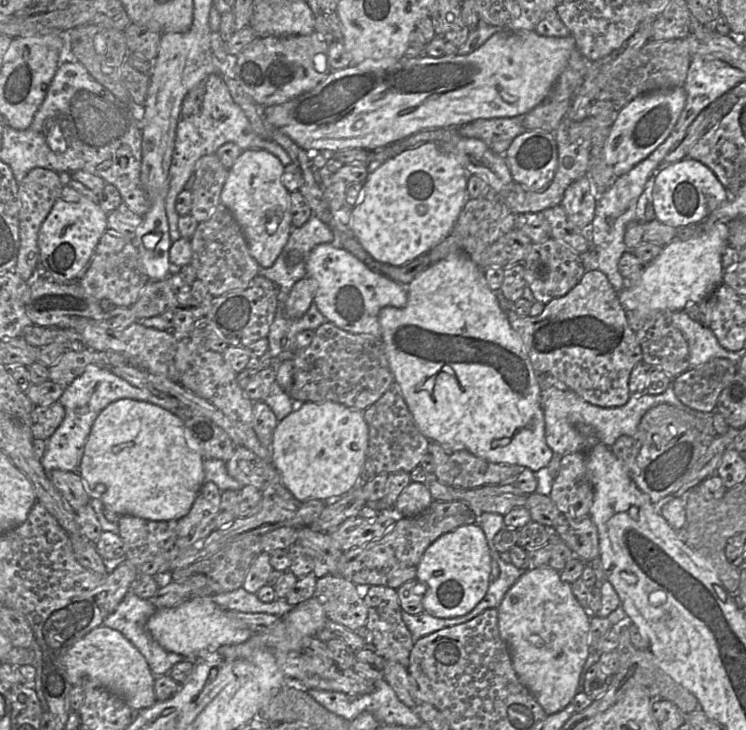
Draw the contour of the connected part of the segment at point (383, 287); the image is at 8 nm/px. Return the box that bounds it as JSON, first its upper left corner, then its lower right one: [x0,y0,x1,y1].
[306,243,408,338]

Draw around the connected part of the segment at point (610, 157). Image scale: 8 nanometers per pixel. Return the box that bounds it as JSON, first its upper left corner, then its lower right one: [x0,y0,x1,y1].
[603,86,686,177]

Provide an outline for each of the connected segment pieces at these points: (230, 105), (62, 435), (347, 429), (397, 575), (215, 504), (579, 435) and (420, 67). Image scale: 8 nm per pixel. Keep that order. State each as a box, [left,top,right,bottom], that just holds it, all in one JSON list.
[[165,74,292,243],[41,364,184,473],[270,401,369,501],[338,501,477,589],[118,481,221,578],[541,384,717,456],[263,28,576,152]]

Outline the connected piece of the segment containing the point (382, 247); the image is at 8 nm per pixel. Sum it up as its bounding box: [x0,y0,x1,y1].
[351,143,470,266]

